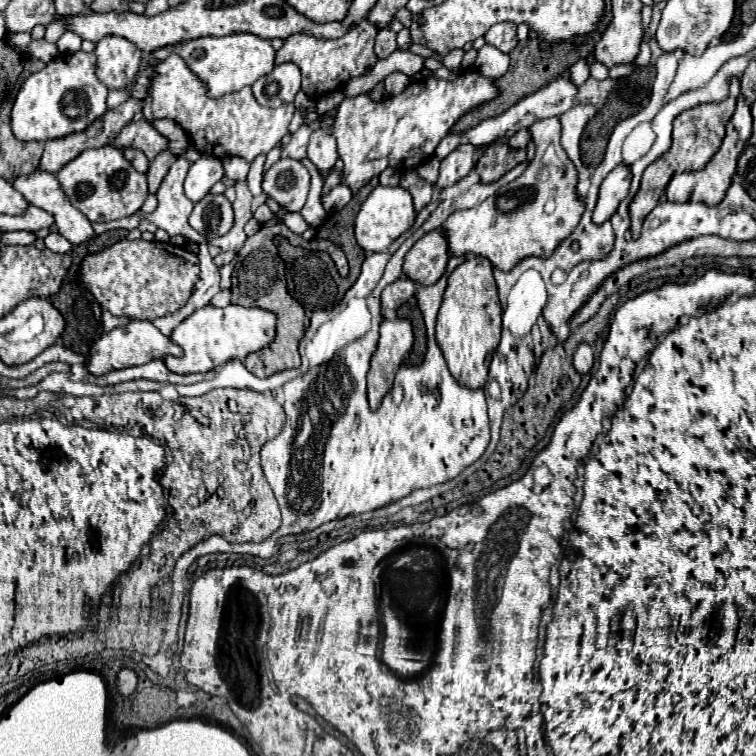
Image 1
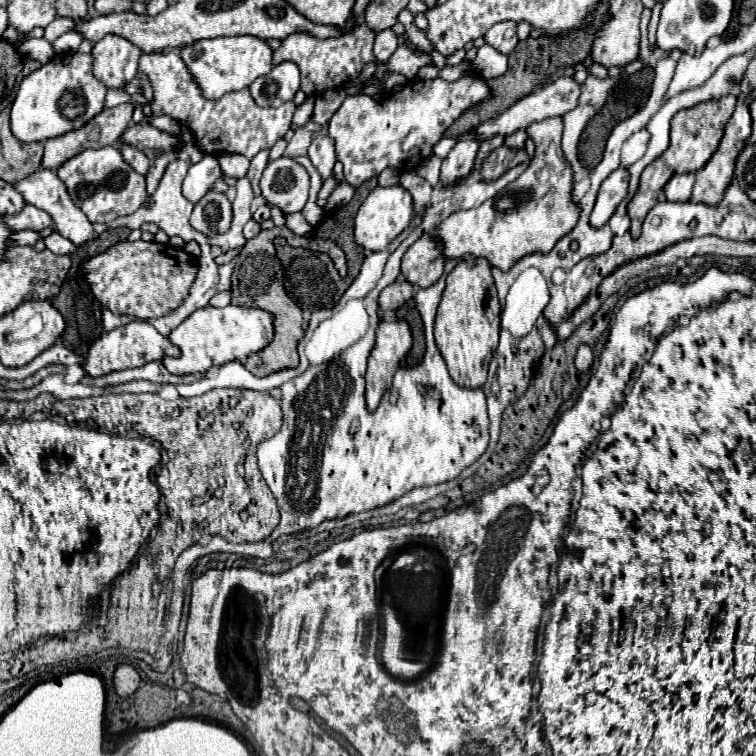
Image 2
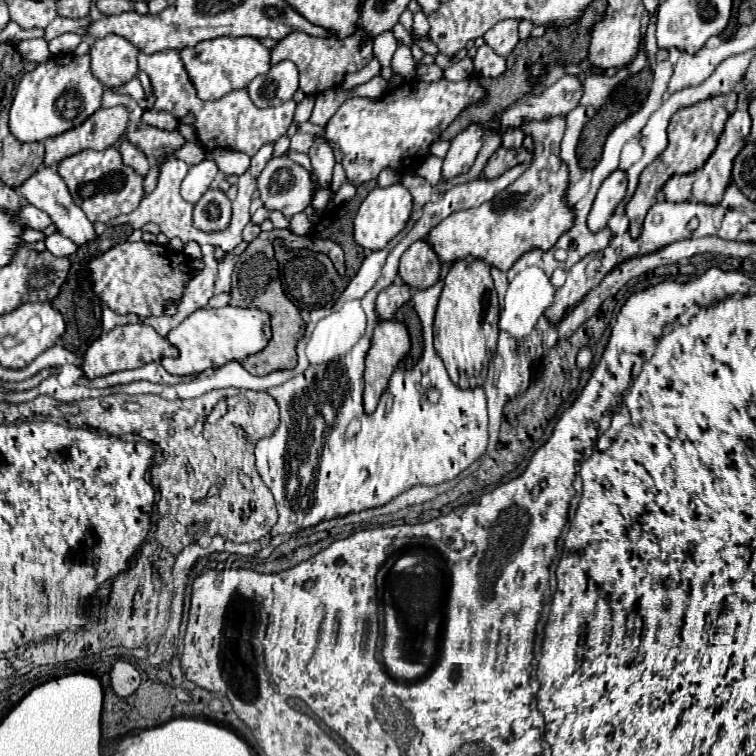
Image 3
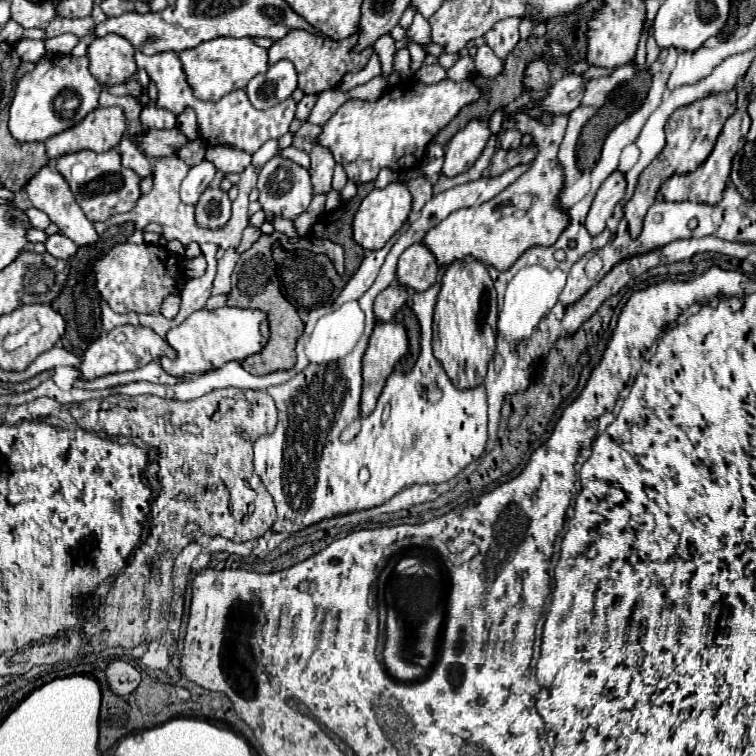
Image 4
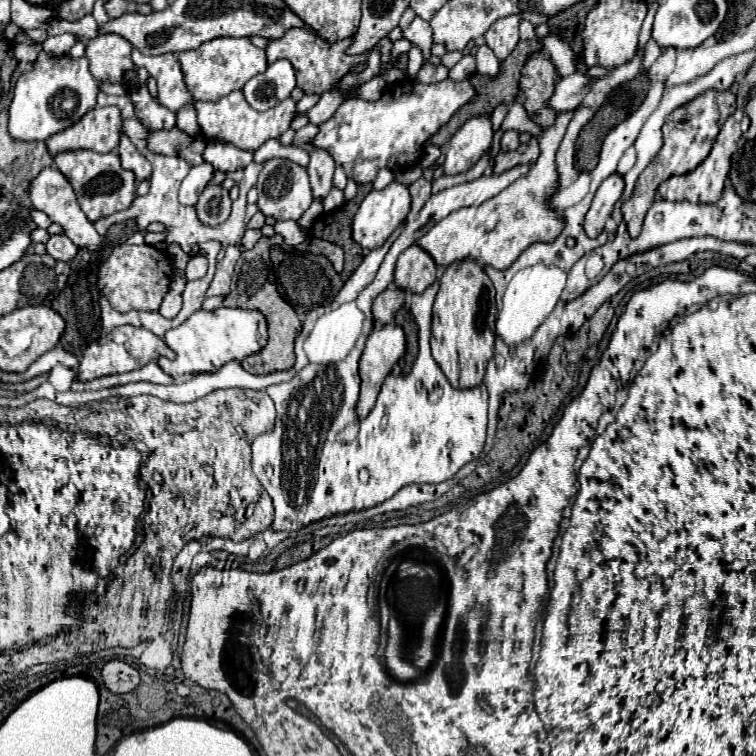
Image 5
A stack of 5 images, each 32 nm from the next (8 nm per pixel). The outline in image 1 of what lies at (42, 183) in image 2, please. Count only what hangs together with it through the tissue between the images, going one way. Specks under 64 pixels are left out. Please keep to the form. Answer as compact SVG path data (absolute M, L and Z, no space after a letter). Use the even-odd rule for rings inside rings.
M36 170L28 176L20 176L12 182L12 186L24 194L24 198L54 216L54 224L58 232L72 242L74 246L90 240L94 236L90 220L70 204L66 192L62 190L56 174Z

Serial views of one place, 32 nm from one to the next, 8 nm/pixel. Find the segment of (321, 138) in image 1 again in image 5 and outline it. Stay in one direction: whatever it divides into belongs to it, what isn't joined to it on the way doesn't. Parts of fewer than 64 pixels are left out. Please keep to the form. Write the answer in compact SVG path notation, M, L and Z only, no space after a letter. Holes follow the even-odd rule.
M314 148L310 152L310 164L308 164L308 176L310 176L310 186L314 192L314 198L324 200L328 192L332 190L332 174L334 174L334 160L328 152Z

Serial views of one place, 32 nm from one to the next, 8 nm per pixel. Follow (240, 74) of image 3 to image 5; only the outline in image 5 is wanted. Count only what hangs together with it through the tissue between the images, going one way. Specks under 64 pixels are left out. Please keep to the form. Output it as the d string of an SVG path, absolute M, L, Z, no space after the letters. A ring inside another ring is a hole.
M214 38L204 42L198 50L188 50L178 54L182 66L184 84L194 100L216 102L232 90L242 90L242 86L256 74L266 70L266 56L262 48L256 48L248 38Z

